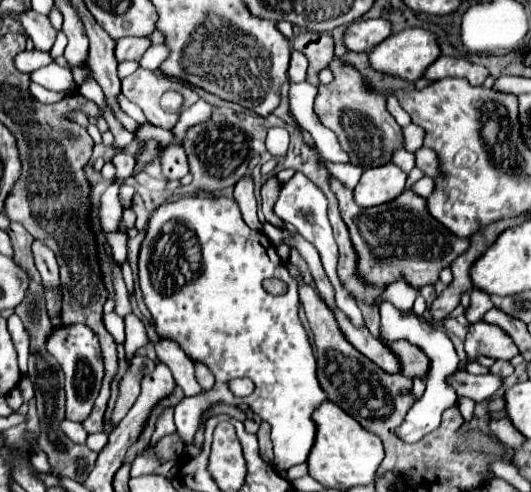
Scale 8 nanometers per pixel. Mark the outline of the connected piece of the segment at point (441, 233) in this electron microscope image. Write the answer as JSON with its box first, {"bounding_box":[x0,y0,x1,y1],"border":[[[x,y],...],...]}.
{"bounding_box":[330,178,468,290],"border":[[[336,178],[330,180],[330,186],[338,198],[338,206],[340,206],[340,216],[344,220],[344,224],[348,226],[350,232],[350,240],[356,252],[356,274],[358,278],[372,288],[388,288],[390,284],[398,282],[398,280],[406,280],[412,288],[420,290],[426,284],[436,284],[440,278],[442,268],[446,268],[446,260],[450,258],[450,262],[462,254],[464,248],[468,248],[468,240],[460,238],[456,234],[452,234],[448,228],[444,228],[426,208],[426,200],[418,194],[414,194],[412,190],[404,190],[398,198],[380,204],[380,206],[372,206],[372,208],[362,208],[354,202],[352,198],[352,190],[344,188]]]}

